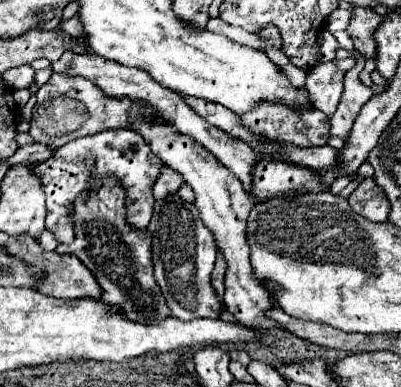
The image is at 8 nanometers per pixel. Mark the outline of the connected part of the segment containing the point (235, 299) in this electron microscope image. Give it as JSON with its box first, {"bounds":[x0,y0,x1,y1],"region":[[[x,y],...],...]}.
{"bounds":[133,120,285,330],"region":[[[135,120],[133,128],[151,144],[151,150],[173,170],[177,170],[183,180],[193,188],[195,192],[195,206],[199,210],[199,216],[205,226],[215,234],[217,246],[223,250],[227,272],[225,272],[225,308],[247,328],[265,328],[265,330],[285,330],[279,322],[273,322],[267,318],[267,310],[273,308],[271,298],[267,292],[257,286],[257,280],[253,278],[253,270],[249,264],[249,244],[245,240],[245,222],[249,216],[249,210],[253,208],[255,198],[245,194],[241,180],[233,176],[217,158],[203,148],[193,138],[181,134],[177,128],[165,124],[165,122],[149,122],[149,120]]]}

